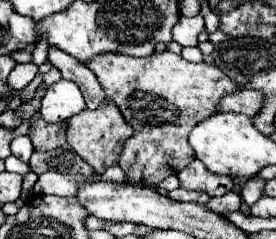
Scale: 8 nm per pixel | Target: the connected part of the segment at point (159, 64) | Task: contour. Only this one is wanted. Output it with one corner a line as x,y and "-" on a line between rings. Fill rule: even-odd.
155,51
149,57
101,53
83,61
83,65
95,73
107,99
119,107
121,115
135,131
123,147
119,167
125,171
127,181
147,187
156,187
195,159
187,143
189,131
195,123
215,113
215,105
223,95
237,91
237,85
233,85
215,65
189,63
171,51

